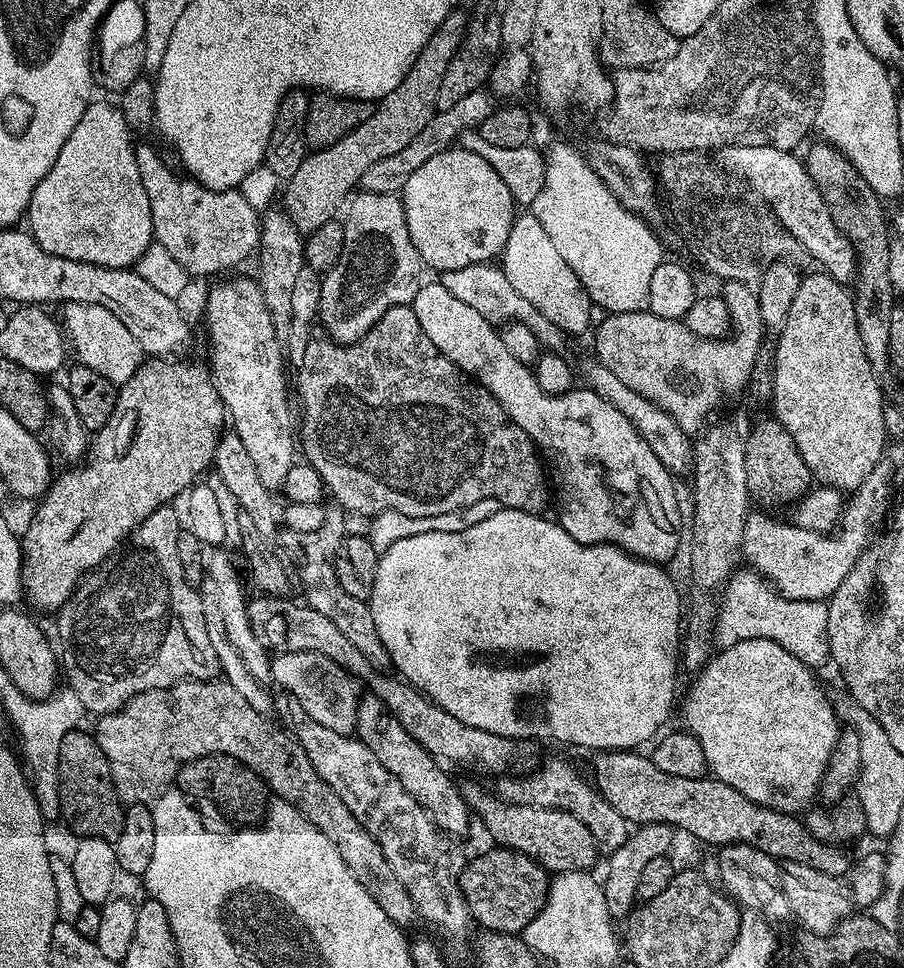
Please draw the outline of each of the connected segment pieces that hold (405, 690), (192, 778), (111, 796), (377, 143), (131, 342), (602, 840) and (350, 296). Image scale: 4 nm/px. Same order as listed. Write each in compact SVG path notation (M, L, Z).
M256 594L249 599L248 613L250 614L250 626L254 629L255 637L258 638L258 642L262 642L262 646L268 649L269 653L313 652L314 654L326 654L326 658L330 658L338 666L345 668L349 676L360 682L365 680L368 683L367 691L382 701L390 710L390 714L394 714L394 718L398 718L398 722L402 722L402 726L406 726L406 734L410 734L410 738L417 740L437 760L441 762L449 760L452 764L466 764L470 768L481 768L482 771L489 772L492 776L501 775L500 777L508 774L503 774L503 772L508 772L515 766L521 748L517 741L511 740L508 736L490 734L490 730L478 730L478 726L466 726L466 722L458 722L458 718L454 718L454 714L446 714L446 710L442 710L434 701L429 700L419 688L413 688L411 684L395 675L392 675L393 677L387 676L389 674L387 671L377 670L358 651L357 647L353 646L342 635L342 630L338 630L338 626L334 626L334 622L330 622L330 618L318 614L318 610L308 607L303 602L295 604L292 598Z
M203 756L194 758L180 767L175 787L193 801L209 800L222 815L236 826L256 826L264 819L270 803L267 784L254 770L229 756Z
M77 730L62 738L62 750L58 754L60 775L60 811L65 820L77 833L77 837L102 838L115 841L122 834L125 805L112 781L110 762L102 754L95 735L91 731Z
M457 10L449 14L430 34L430 42L422 46L417 54L414 66L376 104L374 114L358 126L358 130L350 130L346 138L338 138L334 146L317 148L309 151L302 166L283 185L282 207L287 212L294 226L301 234L318 230L318 226L326 226L337 215L336 211L345 207L346 201L357 191L362 174L374 166L374 162L382 162L382 158L390 158L390 154L398 154L411 140L421 132L436 115L438 109L438 86L442 86L442 78L446 78L446 70L454 58L454 54L462 46L462 37L468 29L469 13Z
M70 302L64 304L64 313L58 316L60 332L71 359L82 366L90 366L90 370L98 370L102 378L110 378L117 386L125 384L144 363L146 353L138 346L138 338L106 310L106 306L94 306L86 302Z
M562 760L546 761L533 776L526 777L524 781L507 780L505 779L503 781L505 784L498 789L499 795L503 799L513 804L529 804L535 808L560 808L564 812L574 814L574 818L578 818L578 822L582 822L586 826L586 830L590 830L590 834L594 834L594 842L601 853L610 854L614 850L618 850L618 846L622 846L622 842L628 840L630 822L626 818L622 818L622 814L618 814L618 810L614 810L614 806L610 806L587 779L584 781L574 769Z
M363 190L357 191L351 197L350 203L347 205L346 213L348 217L343 217L344 225L344 249L342 250L342 258L338 258L338 262L328 272L323 273L321 279L321 300L318 313L318 320L324 323L323 331L327 333L331 339L337 344L357 344L365 334L374 326L374 322L378 322L378 318L382 318L382 314L386 314L386 310L390 310L399 304L411 305L416 299L418 290L422 287L420 280L420 268L422 269L422 261L418 250L414 246L414 242L410 238L410 230L406 226L406 214L404 213L404 202L399 195L391 196L390 194L374 194Z

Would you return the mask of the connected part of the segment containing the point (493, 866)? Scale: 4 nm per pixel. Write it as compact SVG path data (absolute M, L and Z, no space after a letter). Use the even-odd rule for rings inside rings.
M492 846L489 852L484 852L481 856L476 856L467 861L464 865L464 873L460 876L460 889L466 898L468 912L472 915L473 921L477 925L481 924L488 932L506 932L509 934L523 933L530 922L542 910L542 906L548 897L548 886L550 883L550 873L548 869L542 867L534 858L530 858L521 852L515 852L509 848Z

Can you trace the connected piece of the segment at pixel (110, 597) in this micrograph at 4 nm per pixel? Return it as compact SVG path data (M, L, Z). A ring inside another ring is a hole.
M165 506L154 510L154 514L150 514L150 518L146 518L146 522L142 522L132 531L132 535L124 541L119 551L101 562L97 568L92 569L81 580L70 599L64 603L63 608L59 609L60 644L58 643L58 648L62 653L62 672L65 677L68 675L67 687L72 688L74 694L78 694L78 702L82 702L85 713L117 712L119 708L124 707L124 703L131 696L136 696L139 692L149 692L155 688L168 688L180 680L211 680L217 675L218 664L210 642L210 634L206 630L202 598L199 591L190 582L186 582L186 578L182 574L182 562L178 558L178 534L182 531L182 516L181 513L179 516L174 509L175 507Z

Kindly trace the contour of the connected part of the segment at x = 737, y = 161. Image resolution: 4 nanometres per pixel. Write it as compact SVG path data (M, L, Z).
M726 144L719 152L720 167L741 181L748 180L747 187L752 187L751 191L768 205L781 229L785 233L788 231L820 263L817 265L822 266L823 271L845 286L855 281L856 248L845 238L844 232L834 226L826 202L822 194L818 194L818 186L814 186L810 174L804 169L803 159L795 151L783 152L774 146Z

